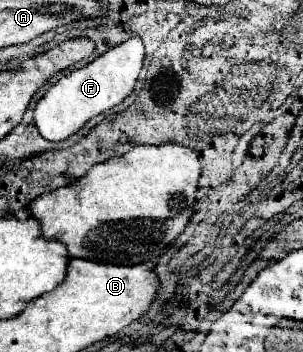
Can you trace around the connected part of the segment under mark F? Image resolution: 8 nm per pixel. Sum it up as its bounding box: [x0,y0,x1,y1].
[34,37,144,143]

